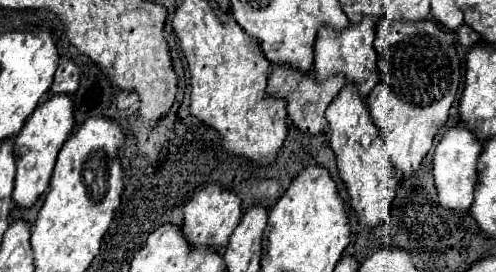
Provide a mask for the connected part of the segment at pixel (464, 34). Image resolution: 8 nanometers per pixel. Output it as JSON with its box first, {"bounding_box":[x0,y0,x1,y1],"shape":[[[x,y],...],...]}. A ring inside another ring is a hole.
{"bounding_box":[456,23,480,47],"shape":[[[464,23],[464,25],[462,25],[462,29],[456,33],[456,39],[460,41],[460,45],[470,47],[470,45],[474,45],[480,37],[478,37],[478,33],[476,33],[472,27],[468,27],[468,25]]]}

